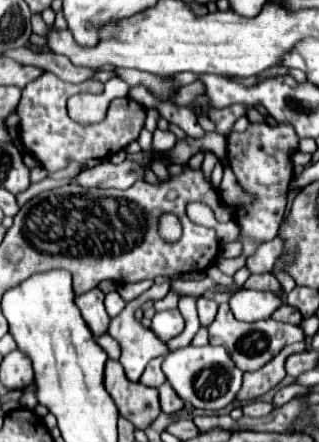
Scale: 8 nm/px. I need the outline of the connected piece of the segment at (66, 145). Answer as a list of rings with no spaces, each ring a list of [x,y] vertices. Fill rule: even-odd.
[[[43,72],[37,80],[33,80],[31,84],[27,84],[23,88],[23,96],[21,96],[21,102],[17,106],[17,116],[19,116],[19,140],[21,144],[25,146],[27,152],[31,152],[45,170],[53,172],[53,170],[61,170],[61,168],[67,168],[69,166],[69,160],[73,162],[87,162],[87,160],[93,160],[93,158],[109,158],[113,156],[115,152],[123,150],[127,144],[131,144],[133,140],[139,138],[139,132],[143,130],[145,126],[145,118],[147,118],[147,112],[145,108],[131,100],[131,98],[117,98],[109,104],[109,110],[107,110],[107,116],[103,122],[97,122],[97,124],[79,124],[75,120],[69,118],[67,114],[67,98],[73,96],[73,94],[79,94],[79,92],[101,92],[103,90],[103,84],[101,82],[81,82],[81,84],[65,84],[61,82],[55,74],[51,72]]]

